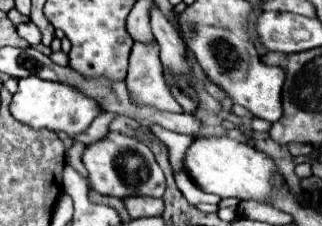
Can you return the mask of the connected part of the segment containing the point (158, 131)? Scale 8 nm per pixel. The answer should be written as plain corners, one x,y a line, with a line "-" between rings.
150,124
150,130
170,148
170,156
172,156
172,166
180,166
180,160
184,158
186,150
188,150
188,136
182,134
174,134
172,130
166,130
158,124

